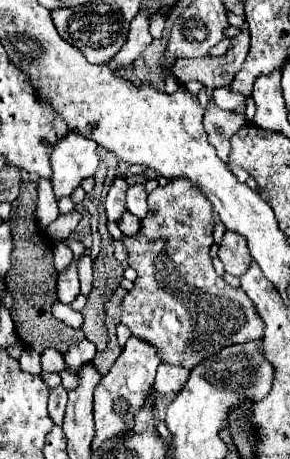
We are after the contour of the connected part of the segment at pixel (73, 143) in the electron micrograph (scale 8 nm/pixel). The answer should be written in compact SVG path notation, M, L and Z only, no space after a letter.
M69 132L67 138L59 140L51 154L53 168L53 192L55 198L71 196L83 178L95 174L99 166L97 142L83 138L81 134Z

